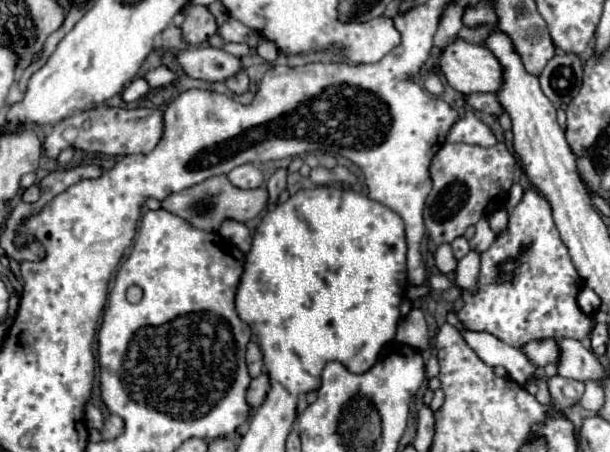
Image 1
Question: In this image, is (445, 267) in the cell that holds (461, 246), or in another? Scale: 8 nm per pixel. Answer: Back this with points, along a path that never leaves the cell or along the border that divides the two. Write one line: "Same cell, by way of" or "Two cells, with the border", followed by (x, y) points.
Two cells, with the border (450, 243), (452, 253), (455, 255), (455, 258), (458, 261)

